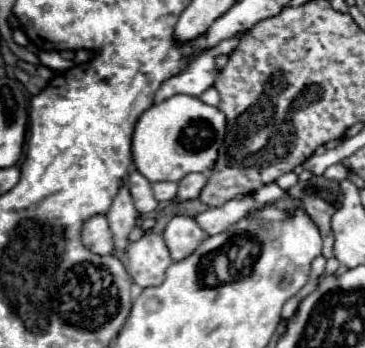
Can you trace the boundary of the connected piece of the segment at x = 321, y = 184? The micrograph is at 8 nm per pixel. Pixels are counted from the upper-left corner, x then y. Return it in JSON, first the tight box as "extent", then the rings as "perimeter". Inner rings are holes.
{"extent":[285,177,343,259],"perimeter":[[[313,177],[309,181],[299,181],[285,195],[289,199],[299,201],[303,209],[313,217],[313,221],[317,223],[323,235],[323,255],[327,259],[333,257],[335,237],[331,229],[331,217],[341,207],[343,201],[341,185],[325,177]]]}

